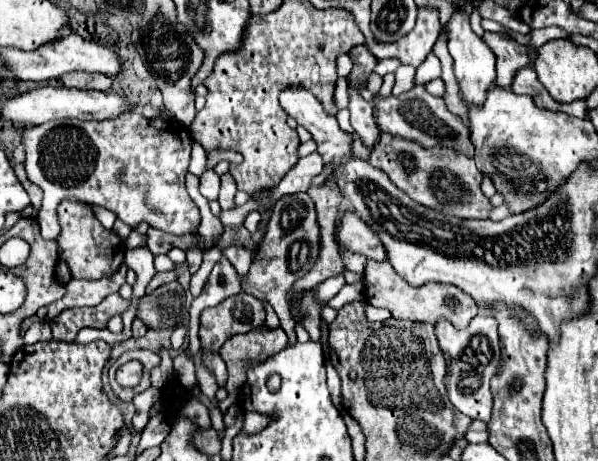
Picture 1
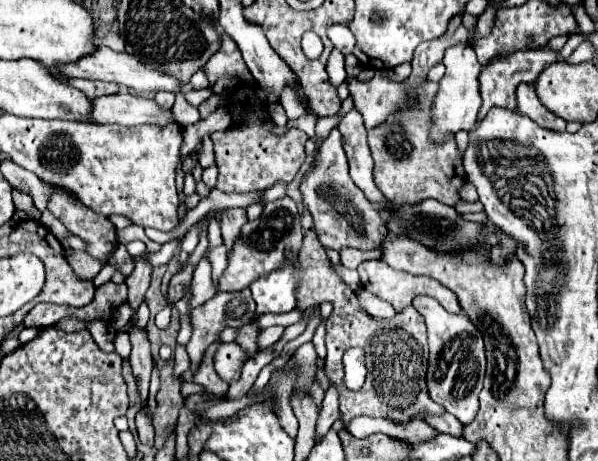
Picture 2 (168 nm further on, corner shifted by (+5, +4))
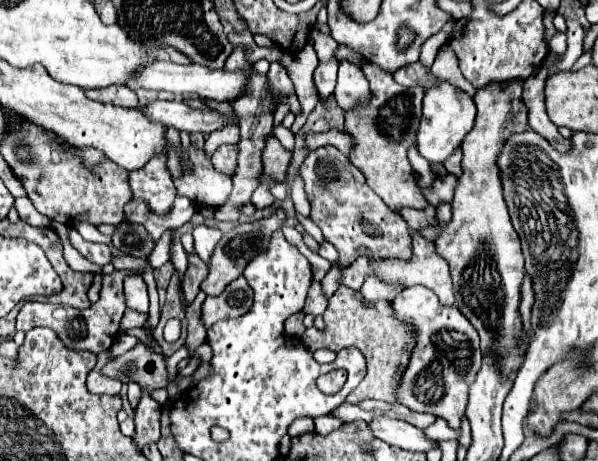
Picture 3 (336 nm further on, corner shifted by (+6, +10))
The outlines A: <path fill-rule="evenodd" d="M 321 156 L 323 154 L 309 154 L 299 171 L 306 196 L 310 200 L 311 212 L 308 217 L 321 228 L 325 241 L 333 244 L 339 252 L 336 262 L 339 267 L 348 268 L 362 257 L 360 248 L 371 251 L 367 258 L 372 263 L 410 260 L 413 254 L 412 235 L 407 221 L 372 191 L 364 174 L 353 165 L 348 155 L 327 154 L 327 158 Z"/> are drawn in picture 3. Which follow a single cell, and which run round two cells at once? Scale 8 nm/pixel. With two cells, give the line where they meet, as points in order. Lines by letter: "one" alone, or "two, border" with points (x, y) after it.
A: one

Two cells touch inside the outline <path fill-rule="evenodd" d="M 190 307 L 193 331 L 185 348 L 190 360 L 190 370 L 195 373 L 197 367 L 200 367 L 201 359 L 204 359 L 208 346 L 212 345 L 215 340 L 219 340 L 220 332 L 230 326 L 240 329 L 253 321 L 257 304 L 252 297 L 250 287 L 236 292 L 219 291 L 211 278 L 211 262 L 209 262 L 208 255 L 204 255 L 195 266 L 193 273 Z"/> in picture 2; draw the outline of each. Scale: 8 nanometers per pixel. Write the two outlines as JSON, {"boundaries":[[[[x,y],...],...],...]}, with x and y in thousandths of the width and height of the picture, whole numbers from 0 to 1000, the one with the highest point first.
{"boundaries":[[[[341,553],[326,577],[323,592],[318,651],[319,670],[356,646],[363,631],[365,625],[360,623],[353,603],[353,568],[349,568],[348,553]]],[[[418,623],[395,633],[363,631],[356,646],[341,655],[341,659],[326,664],[319,670],[321,731],[318,733],[311,761],[318,781],[318,803],[329,807],[334,796],[336,779],[341,779],[341,766],[348,751],[355,748],[360,738],[366,738],[368,720],[378,709],[395,709],[401,714],[405,707],[416,703],[426,690],[430,659],[421,644]]]]}

